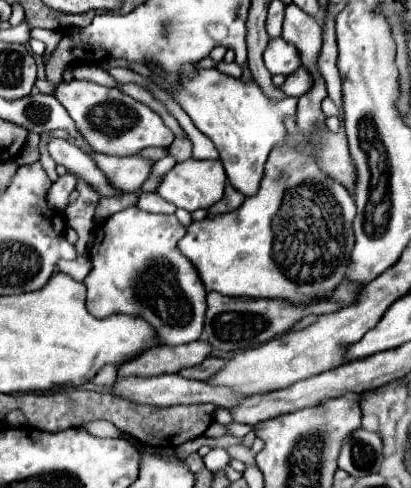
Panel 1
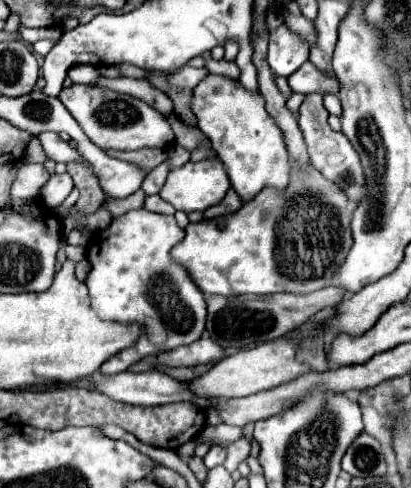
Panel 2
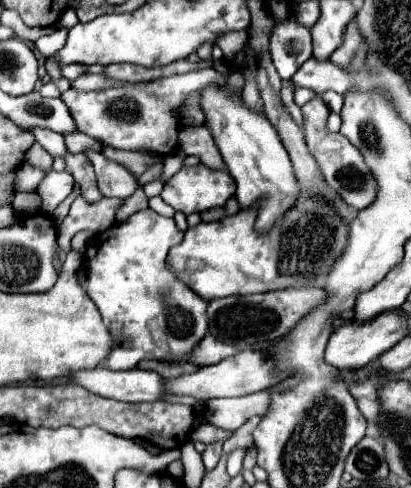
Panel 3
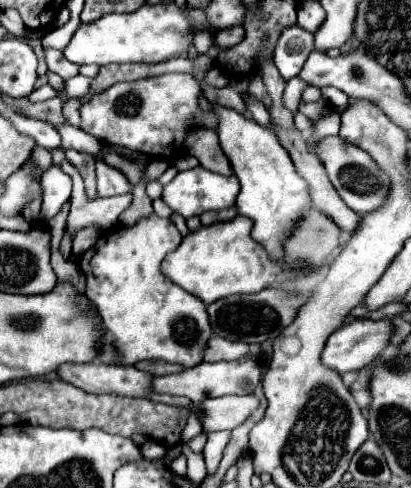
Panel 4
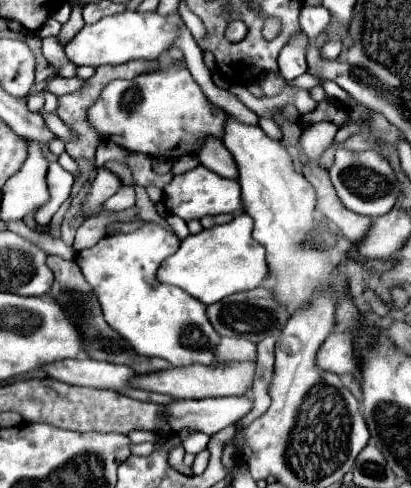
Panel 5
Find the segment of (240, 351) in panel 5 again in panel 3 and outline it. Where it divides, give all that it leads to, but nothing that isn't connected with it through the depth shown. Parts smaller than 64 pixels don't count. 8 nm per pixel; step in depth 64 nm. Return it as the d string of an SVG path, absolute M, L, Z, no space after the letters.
M204 336L204 340L186 356L186 362L192 362L196 366L208 366L208 364L216 364L228 356L234 356L238 350L230 344L224 344L220 340L216 340L214 336Z

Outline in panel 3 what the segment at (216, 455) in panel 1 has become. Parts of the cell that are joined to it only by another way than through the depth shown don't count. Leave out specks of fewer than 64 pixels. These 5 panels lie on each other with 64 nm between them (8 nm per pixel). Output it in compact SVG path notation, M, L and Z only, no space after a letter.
M208 444L208 458L207 458L207 448L202 453L203 462L207 470L211 470L218 464L220 456L222 456L222 444Z

